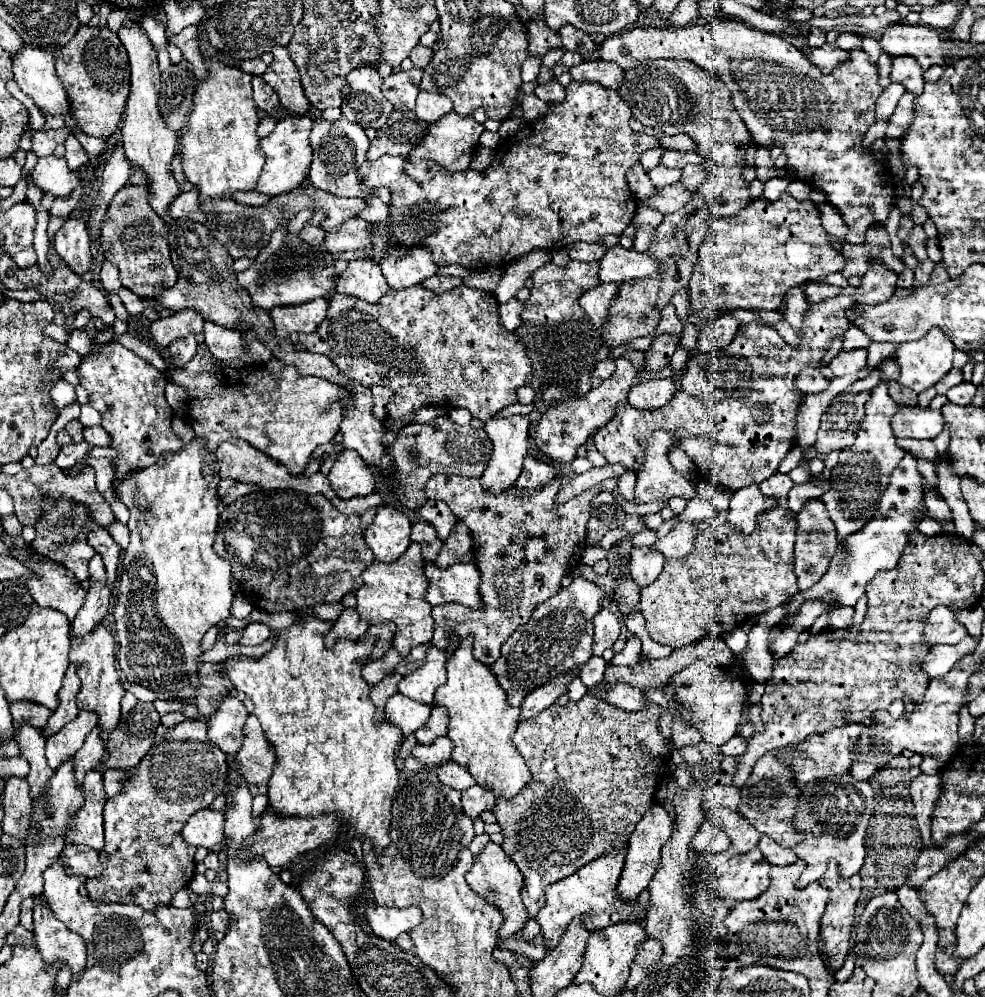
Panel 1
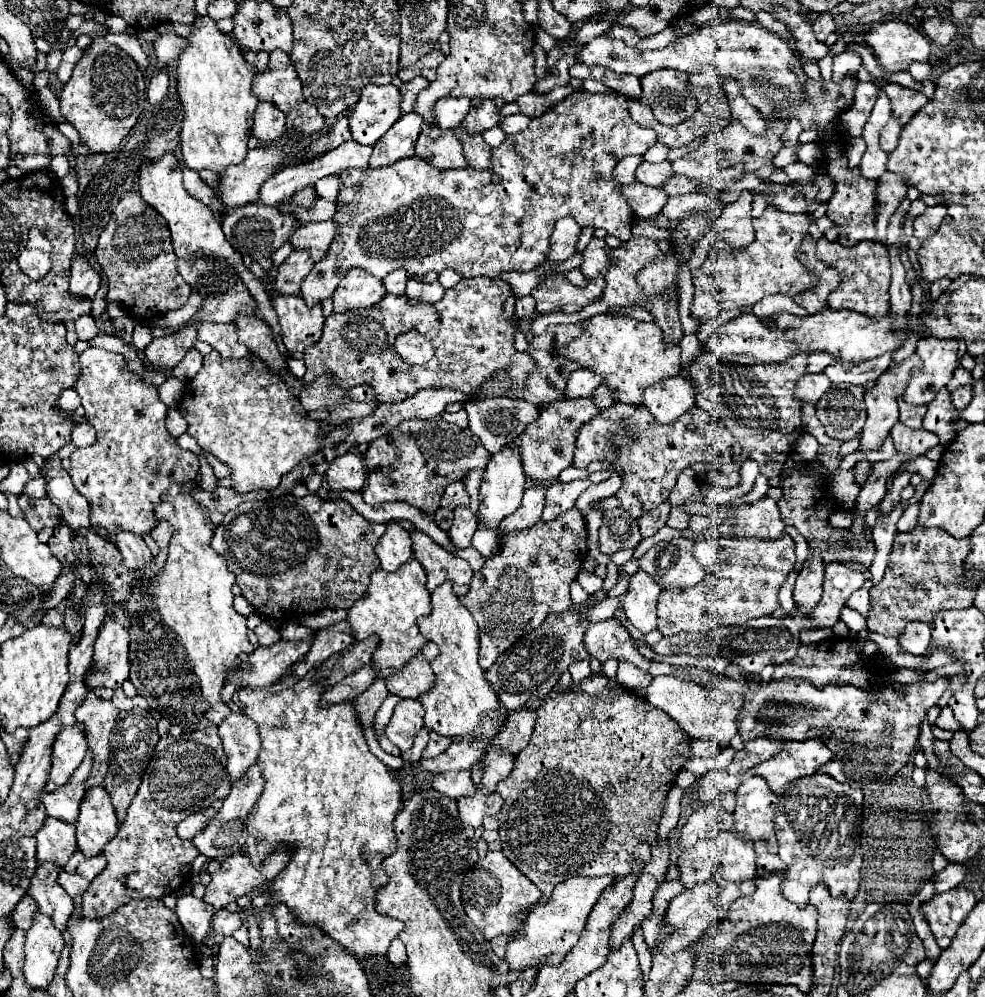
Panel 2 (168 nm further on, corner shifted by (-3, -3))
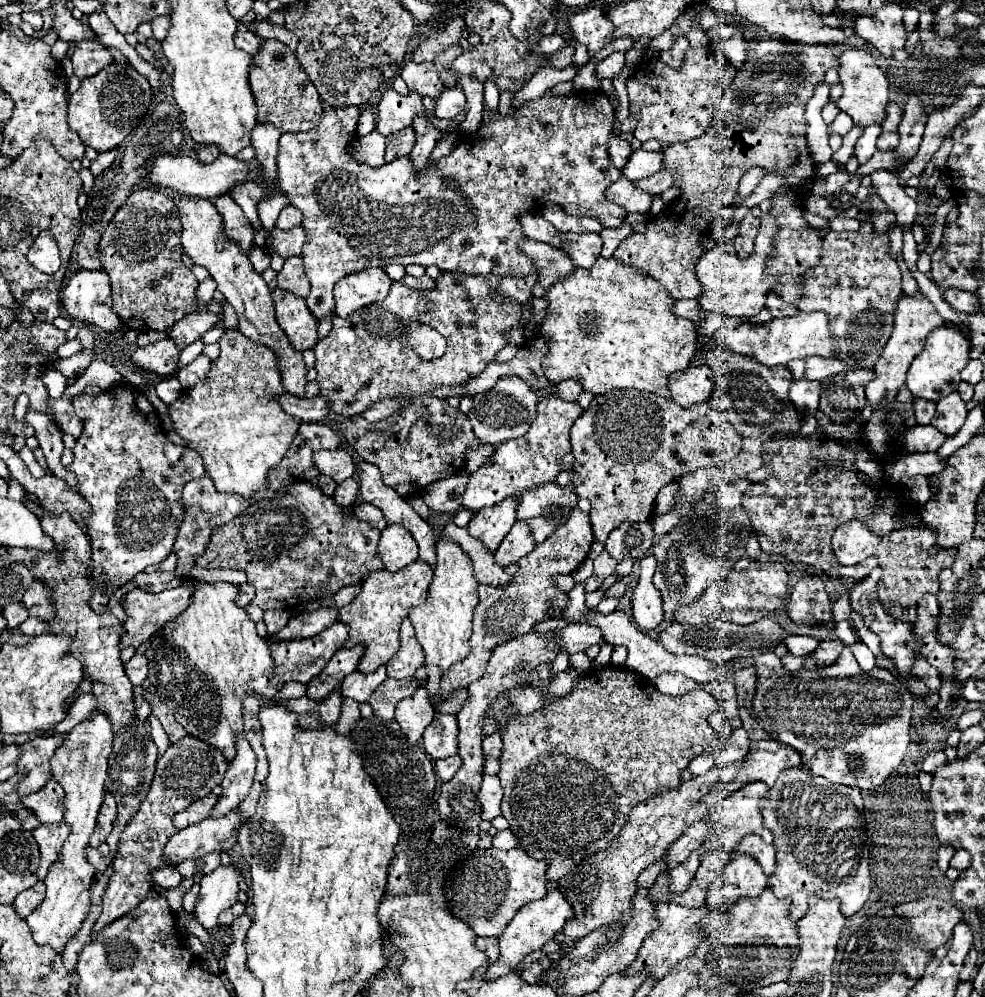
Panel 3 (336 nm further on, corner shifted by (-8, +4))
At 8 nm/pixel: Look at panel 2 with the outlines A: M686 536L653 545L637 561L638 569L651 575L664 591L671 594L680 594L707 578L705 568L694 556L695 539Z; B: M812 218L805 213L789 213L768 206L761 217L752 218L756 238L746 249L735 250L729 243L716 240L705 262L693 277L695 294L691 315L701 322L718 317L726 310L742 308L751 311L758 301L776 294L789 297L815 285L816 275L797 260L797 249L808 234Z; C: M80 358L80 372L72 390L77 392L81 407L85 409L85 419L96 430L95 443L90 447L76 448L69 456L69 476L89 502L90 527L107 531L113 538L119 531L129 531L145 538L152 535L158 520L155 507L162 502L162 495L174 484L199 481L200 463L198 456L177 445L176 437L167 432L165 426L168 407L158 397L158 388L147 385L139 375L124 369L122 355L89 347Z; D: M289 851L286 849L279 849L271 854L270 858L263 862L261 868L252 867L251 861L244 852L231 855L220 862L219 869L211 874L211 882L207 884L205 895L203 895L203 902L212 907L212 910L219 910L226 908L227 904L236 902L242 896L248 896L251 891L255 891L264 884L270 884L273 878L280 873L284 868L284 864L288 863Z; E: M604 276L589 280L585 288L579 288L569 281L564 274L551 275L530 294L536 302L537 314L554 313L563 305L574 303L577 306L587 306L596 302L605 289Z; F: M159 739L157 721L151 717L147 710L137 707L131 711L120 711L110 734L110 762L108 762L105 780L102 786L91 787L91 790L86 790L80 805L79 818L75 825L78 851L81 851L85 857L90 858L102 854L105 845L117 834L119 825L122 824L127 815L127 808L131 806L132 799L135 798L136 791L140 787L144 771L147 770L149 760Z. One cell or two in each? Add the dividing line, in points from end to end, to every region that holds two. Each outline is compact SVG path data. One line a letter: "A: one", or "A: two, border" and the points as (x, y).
A: one
B: one
C: one
D: one
E: one
F: two, border (102, 785), (110, 797), (119, 824)

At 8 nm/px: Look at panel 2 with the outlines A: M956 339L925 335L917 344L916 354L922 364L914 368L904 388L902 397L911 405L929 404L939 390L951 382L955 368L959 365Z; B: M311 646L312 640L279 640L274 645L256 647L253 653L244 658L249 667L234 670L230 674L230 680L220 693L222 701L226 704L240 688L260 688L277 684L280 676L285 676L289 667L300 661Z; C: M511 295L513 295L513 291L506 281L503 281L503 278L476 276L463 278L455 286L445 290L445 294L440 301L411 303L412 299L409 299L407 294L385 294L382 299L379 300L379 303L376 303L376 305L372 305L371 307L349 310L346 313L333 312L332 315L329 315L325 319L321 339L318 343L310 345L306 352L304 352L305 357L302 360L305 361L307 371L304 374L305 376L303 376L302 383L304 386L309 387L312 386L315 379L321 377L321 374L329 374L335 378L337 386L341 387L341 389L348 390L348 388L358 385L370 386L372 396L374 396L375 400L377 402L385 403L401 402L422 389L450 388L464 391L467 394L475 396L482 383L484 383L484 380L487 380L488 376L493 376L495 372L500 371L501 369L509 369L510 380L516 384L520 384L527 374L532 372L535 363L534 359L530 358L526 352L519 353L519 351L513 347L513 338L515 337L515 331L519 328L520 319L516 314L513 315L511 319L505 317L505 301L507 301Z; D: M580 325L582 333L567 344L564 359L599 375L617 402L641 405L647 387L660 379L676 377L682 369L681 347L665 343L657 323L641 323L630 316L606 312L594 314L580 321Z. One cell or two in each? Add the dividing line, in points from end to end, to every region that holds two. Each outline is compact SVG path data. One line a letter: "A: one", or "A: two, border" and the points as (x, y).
A: one
B: one
C: one
D: one

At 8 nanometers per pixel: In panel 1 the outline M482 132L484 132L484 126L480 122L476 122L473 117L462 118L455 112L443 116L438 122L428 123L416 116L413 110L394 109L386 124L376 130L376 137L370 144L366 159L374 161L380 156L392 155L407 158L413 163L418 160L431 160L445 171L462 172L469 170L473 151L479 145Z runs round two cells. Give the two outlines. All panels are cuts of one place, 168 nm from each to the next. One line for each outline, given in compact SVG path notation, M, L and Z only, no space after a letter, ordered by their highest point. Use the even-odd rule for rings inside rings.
M394 109L386 124L376 130L376 137L370 144L366 159L374 161L384 155L407 158L410 151L424 140L428 128L429 123L416 116L413 110Z
M455 112L443 116L441 120L435 123L429 123L428 133L419 146L415 146L407 159L415 163L418 160L431 160L440 168L448 172L462 172L469 170L470 163L475 151L479 145L480 135L484 132L484 126L476 122L473 117L468 119L456 115Z

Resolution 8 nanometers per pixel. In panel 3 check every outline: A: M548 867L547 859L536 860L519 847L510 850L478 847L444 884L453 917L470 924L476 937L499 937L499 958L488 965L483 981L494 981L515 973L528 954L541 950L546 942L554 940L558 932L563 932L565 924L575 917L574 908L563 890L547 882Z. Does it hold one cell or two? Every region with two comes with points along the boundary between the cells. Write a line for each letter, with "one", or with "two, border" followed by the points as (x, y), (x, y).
A: two, border (550, 884), (541, 897), (528, 901), (514, 914), (499, 936)

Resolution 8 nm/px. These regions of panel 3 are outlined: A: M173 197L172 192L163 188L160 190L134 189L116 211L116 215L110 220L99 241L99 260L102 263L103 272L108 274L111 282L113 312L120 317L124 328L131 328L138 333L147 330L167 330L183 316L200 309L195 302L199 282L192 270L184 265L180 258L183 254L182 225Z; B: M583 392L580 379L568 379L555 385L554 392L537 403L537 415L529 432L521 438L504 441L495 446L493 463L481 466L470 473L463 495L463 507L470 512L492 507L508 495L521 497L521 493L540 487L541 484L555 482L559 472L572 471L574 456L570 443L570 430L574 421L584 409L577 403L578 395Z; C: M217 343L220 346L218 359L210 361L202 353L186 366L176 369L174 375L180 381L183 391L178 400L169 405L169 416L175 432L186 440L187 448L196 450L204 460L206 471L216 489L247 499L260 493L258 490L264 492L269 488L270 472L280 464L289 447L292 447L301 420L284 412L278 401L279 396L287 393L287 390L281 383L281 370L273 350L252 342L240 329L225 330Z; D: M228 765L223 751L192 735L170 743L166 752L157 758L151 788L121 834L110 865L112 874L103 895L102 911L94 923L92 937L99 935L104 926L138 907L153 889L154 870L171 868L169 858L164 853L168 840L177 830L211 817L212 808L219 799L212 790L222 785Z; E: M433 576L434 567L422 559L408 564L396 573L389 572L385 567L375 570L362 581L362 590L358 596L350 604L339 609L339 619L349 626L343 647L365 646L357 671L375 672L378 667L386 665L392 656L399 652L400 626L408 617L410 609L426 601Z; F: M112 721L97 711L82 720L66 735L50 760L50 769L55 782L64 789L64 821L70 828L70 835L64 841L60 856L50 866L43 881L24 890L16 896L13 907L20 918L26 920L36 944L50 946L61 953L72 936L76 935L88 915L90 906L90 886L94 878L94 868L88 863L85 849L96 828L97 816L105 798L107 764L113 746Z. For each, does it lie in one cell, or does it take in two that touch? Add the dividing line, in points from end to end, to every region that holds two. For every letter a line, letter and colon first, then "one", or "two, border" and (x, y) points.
A: one
B: two, border (553, 392), (561, 398), (576, 402)
C: two, border (211, 361), (205, 376), (191, 387), (183, 389)
D: two, border (212, 794), (208, 793), (178, 811), (171, 820), (177, 829)
E: one
F: two, border (43, 881), (45, 891), (41, 901), (24, 918)

